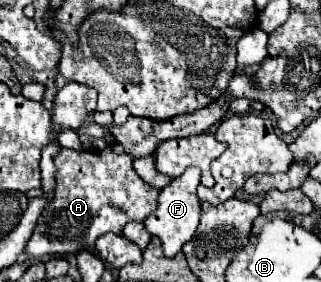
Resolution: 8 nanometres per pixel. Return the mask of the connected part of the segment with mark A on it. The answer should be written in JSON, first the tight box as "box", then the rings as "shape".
{"box":[25,144,159,260],"shape":[[[119,144],[83,152],[61,148],[53,162],[57,166],[55,194],[41,212],[41,218],[37,218],[35,230],[25,246],[25,256],[29,260],[63,258],[65,254],[91,250],[95,238],[107,232],[121,234],[127,222],[143,222],[143,218],[147,218],[157,206],[159,192],[135,174],[131,166],[133,158],[125,154]]]}

